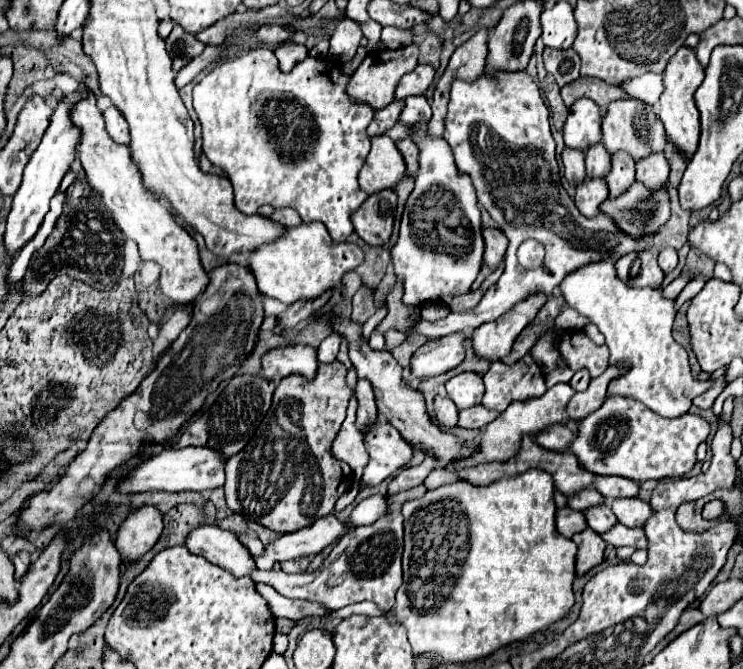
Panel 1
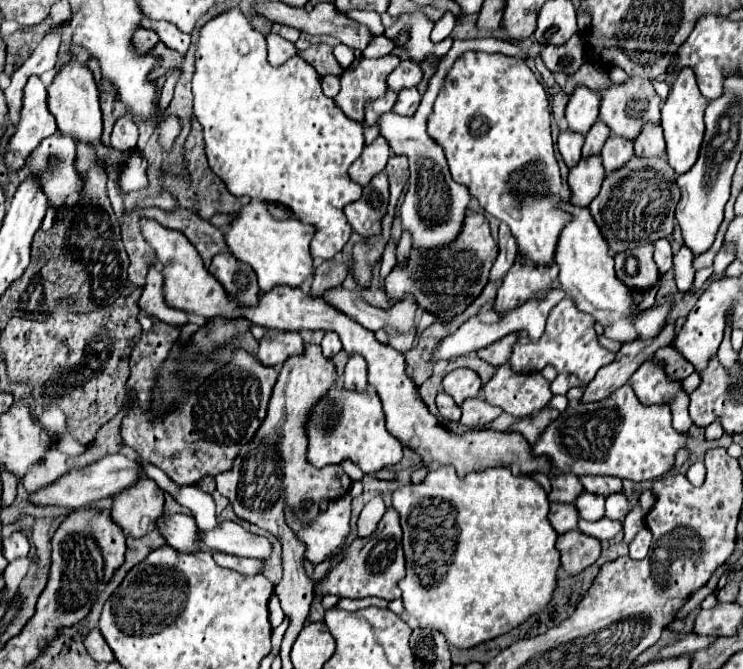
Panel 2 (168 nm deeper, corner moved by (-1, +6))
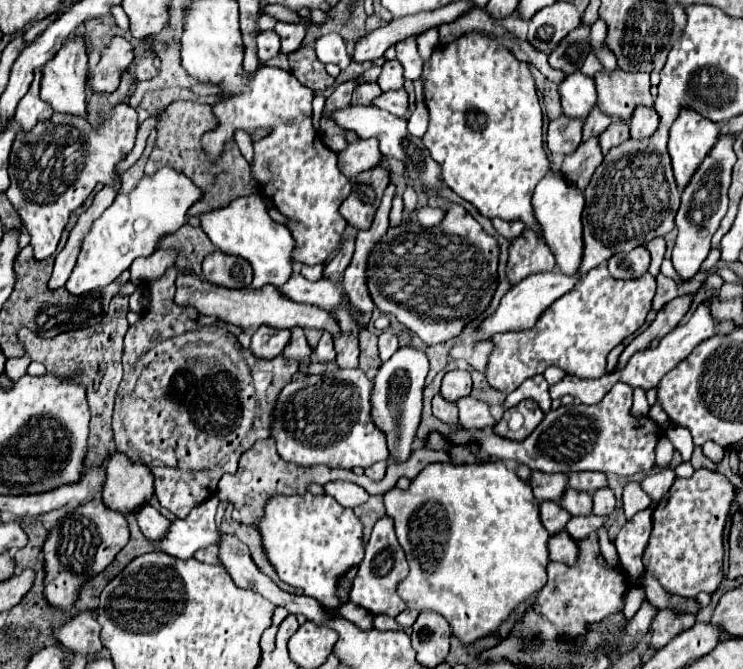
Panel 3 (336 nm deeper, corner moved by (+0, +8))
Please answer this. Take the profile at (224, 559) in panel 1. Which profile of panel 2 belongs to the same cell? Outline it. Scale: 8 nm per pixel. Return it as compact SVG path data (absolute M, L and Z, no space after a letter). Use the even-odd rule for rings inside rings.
M163 515L157 519L157 529L173 549L187 553L199 549L199 541L195 541L195 533L199 533L199 529L189 515Z

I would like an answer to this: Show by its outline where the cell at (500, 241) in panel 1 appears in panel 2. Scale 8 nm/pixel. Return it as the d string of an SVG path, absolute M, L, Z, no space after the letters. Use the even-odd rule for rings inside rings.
M471 211L469 219L465 219L461 227L459 237L453 243L441 249L431 249L431 251L411 249L411 255L405 263L407 266L395 265L385 277L387 299L401 301L409 293L415 297L417 307L421 311L429 311L437 315L439 321L447 323L457 313L463 313L467 305L471 305L471 301L481 295L481 291L489 281L489 271L491 271L491 265L495 263L495 257L497 257L497 243L489 233L487 219L481 213ZM420 281L422 281L421 286Z

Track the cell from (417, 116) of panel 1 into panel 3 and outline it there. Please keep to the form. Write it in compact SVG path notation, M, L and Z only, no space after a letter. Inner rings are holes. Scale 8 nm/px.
M404 89L400 91L386 91L380 97L374 99L374 105L378 109L384 109L396 117L404 117L408 111L408 93Z

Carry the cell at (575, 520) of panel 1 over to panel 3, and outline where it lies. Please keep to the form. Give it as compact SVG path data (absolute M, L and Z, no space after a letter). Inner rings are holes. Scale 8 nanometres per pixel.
M544 501L540 503L540 519L542 519L542 525L548 529L548 533L554 535L566 527L572 515L564 511L556 501Z

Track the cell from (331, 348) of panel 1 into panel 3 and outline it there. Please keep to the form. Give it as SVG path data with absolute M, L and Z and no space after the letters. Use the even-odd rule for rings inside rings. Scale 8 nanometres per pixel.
M328 331L322 333L320 343L314 349L314 355L318 361L334 361L336 359L336 351L334 351L334 339Z

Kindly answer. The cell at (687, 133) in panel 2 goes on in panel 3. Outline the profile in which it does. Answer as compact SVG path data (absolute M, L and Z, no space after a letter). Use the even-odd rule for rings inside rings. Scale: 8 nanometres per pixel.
M682 107L678 119L670 127L668 153L672 157L674 177L680 189L686 187L702 159L708 155L718 137L718 125L710 119Z

